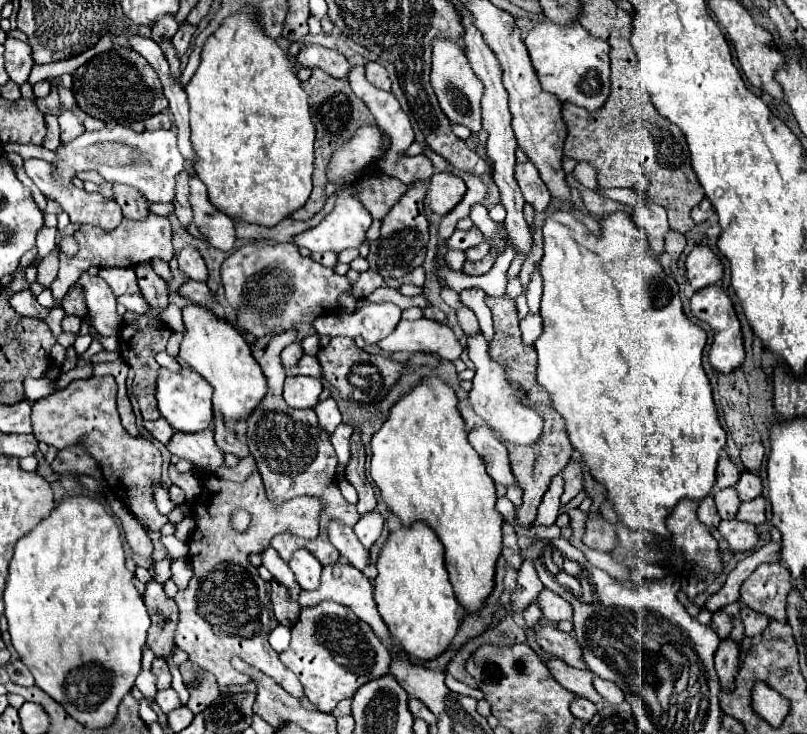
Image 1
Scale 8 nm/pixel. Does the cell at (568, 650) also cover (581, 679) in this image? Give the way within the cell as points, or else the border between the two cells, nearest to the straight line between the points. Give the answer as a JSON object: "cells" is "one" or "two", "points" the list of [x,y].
{"cells":"two","points":[[552,657],[563,659],[568,665],[571,665],[572,667],[578,669],[588,669]]}

